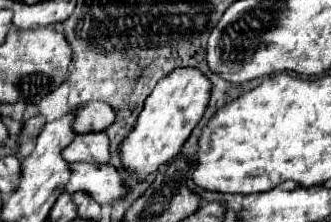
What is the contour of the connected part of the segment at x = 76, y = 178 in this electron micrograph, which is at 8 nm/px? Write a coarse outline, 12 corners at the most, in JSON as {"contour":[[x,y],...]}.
{"contour":[[69,164],[67,194],[109,206],[127,192],[109,164]]}

